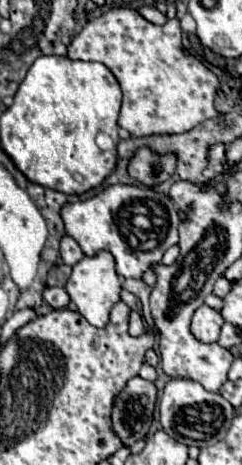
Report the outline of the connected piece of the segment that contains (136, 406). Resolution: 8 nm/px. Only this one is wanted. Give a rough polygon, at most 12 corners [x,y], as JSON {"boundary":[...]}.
{"boundary":[[132,377],[114,397],[112,431],[132,447],[150,431],[156,385]]}

